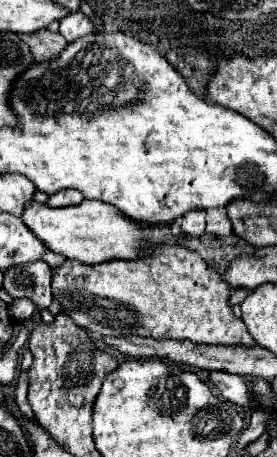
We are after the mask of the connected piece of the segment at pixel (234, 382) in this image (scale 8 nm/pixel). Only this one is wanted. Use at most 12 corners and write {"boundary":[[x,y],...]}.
{"boundary":[[213,372],[217,394],[239,406],[251,404],[249,380]]}

